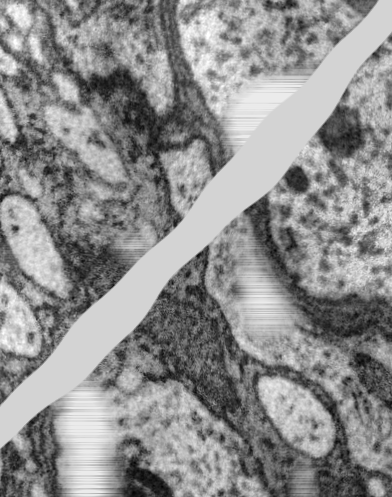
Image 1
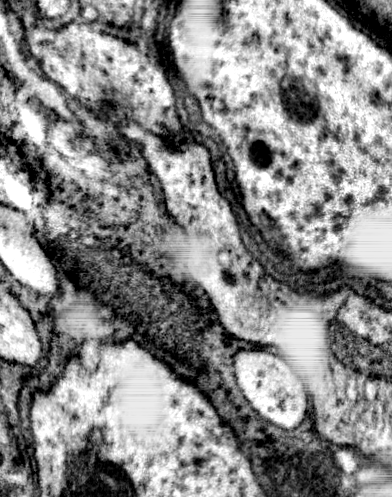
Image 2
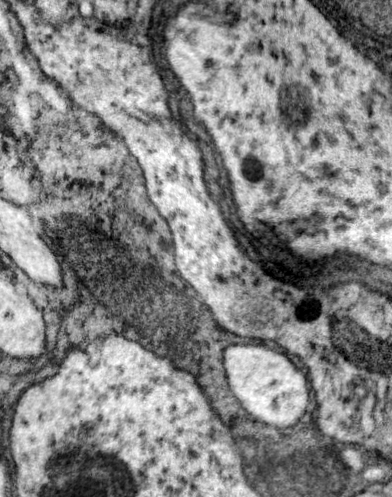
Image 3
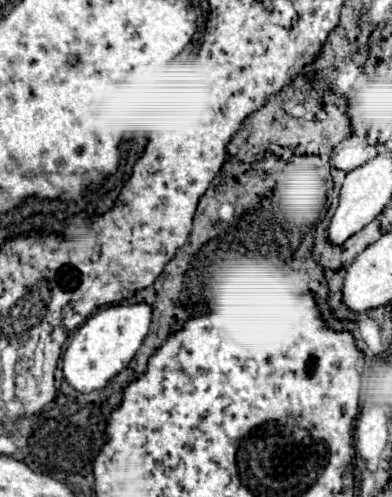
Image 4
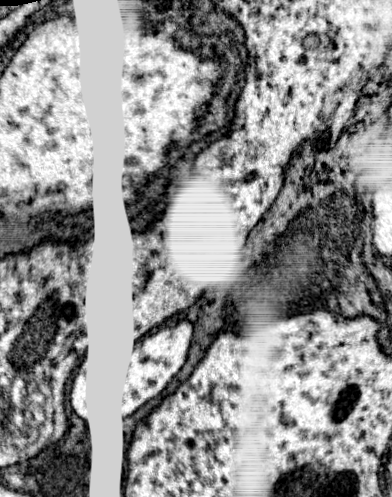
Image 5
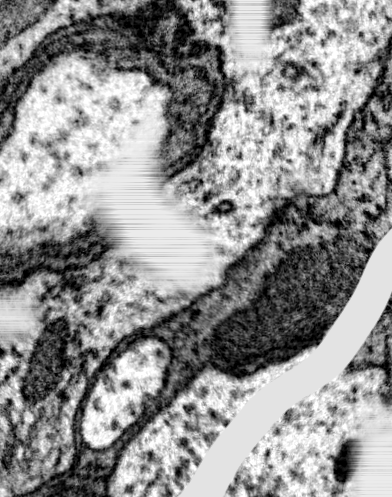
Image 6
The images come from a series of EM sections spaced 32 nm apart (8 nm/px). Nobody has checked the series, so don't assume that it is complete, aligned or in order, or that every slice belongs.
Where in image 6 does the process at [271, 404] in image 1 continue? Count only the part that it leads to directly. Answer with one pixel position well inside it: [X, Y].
[116, 401]

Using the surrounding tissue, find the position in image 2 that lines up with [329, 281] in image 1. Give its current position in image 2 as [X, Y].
[308, 259]

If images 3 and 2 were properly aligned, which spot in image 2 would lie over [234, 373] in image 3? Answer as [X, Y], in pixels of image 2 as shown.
[243, 375]

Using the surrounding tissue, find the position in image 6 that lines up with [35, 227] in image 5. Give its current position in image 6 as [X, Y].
[24, 268]

